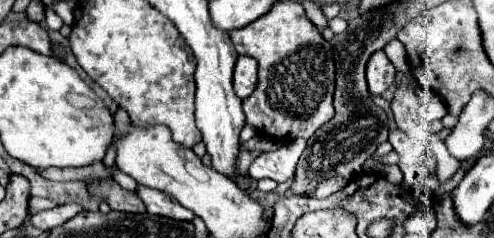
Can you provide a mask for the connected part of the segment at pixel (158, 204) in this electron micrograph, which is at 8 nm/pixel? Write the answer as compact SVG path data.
M139 186L139 192L141 200L145 202L147 206L147 212L149 214L155 214L155 216L163 216L163 218L171 218L171 220L185 220L185 222L191 222L195 218L195 214L187 208L183 208L171 194L167 192L161 192L161 190L153 190L153 188L141 188Z

